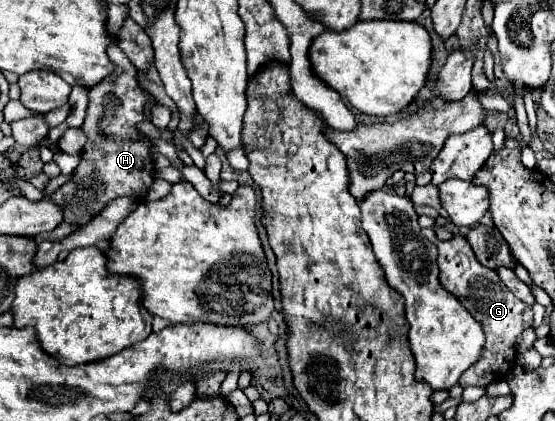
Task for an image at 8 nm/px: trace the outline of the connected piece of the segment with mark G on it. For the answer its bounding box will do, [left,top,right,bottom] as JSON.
[421,228,533,388]

